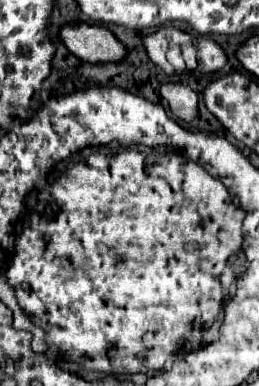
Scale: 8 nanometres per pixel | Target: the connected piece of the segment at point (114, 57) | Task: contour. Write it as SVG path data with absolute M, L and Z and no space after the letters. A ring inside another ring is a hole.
M65 24L59 36L67 50L83 62L117 62L125 56L125 46L103 26Z

